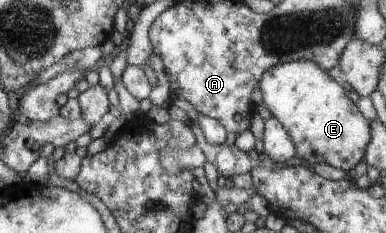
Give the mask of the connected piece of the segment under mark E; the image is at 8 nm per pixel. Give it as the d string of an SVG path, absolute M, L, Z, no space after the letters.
M303 60L280 63L264 73L260 86L264 104L288 131L296 156L304 163L324 163L350 171L363 160L364 150L370 142L370 121L326 70Z

